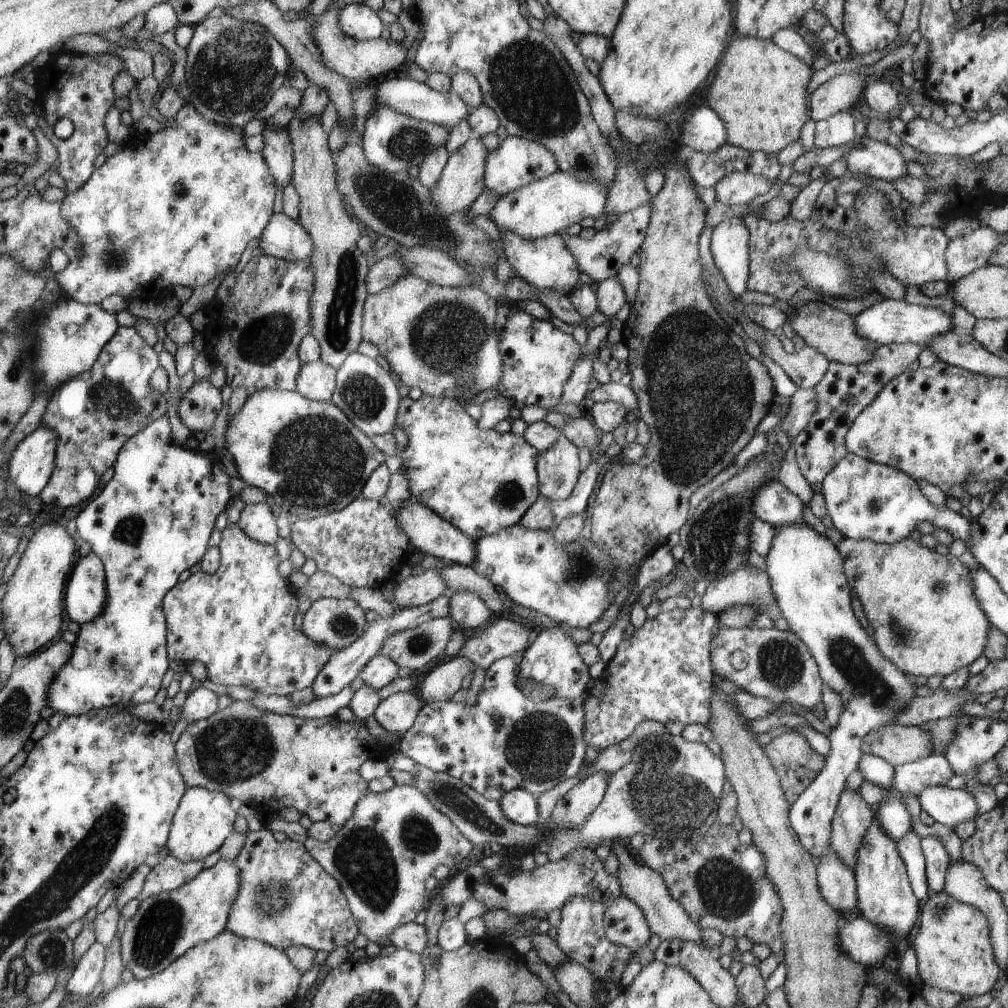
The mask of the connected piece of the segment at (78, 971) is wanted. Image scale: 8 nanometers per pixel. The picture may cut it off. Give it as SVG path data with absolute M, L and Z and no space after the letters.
M96 942L84 953L66 984L68 996L79 994L85 997L92 992L94 986L101 980L101 972L105 965L105 950L105 945Z

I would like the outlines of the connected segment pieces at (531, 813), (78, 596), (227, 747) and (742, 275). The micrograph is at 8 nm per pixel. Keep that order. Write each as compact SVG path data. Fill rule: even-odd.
M522 789L512 790L499 800L501 813L511 823L522 826L540 824L537 799L528 791Z
M94 551L80 556L72 567L65 596L72 622L81 625L103 614L107 602L106 569Z
M233 701L224 710L215 712L209 718L195 721L189 724L180 734L179 740L176 742L176 756L179 761L179 771L183 775L184 782L188 787L200 787L209 791L224 793L231 797L232 802L236 804L246 804L254 809L259 809L267 814L278 815L281 808L295 808L301 815L306 814L310 820L315 823L318 821L329 822L336 826L342 826L354 814L355 807L358 806L360 799L368 791L368 782L363 779L359 769L366 762L368 755L374 754L378 747L383 747L379 743L379 738L372 737L368 734L365 727L365 721L356 719L354 722L345 723L337 719L336 716L322 717L319 719L305 719L304 717L295 717L292 715L279 715L271 712L258 710L248 701Z
M732 217L714 227L711 234L710 248L714 264L723 272L724 280L734 296L739 297L747 290L750 278L750 233L740 217Z

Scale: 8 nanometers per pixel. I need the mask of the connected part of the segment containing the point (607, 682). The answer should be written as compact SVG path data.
M689 607L687 609L675 608L669 612L658 613L652 620L647 620L644 625L634 631L632 637L626 637L617 648L614 658L605 664L605 670L602 675L595 680L594 686L589 689L588 696L585 696L583 709L585 712L585 725L584 725L584 740L588 746L592 748L603 748L618 744L621 740L627 739L632 735L635 728L643 723L644 720L653 720L666 724L668 722L681 722L684 726L691 724L701 724L707 726L710 718L710 696L712 696L712 674L714 670L711 663L710 642L714 638L714 624L716 624L716 614L708 612L706 609L700 607Z

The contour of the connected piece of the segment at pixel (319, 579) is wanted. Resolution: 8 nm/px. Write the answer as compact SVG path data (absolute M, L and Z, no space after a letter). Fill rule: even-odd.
M316 571L308 577L308 584L301 589L297 589L297 594L307 596L314 602L319 598L330 597L333 599L348 599L351 587L346 586L334 575Z

